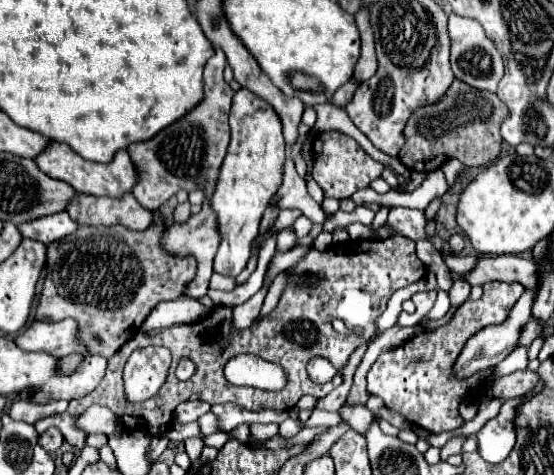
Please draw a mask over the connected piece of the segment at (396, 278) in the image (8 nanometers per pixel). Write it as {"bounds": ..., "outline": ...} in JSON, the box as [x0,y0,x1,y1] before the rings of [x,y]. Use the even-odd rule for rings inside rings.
{"bounds":[35,235,427,451],"outline":[[[393,235],[389,239],[365,239],[365,241],[347,241],[347,243],[341,243],[337,247],[331,247],[331,249],[325,249],[325,251],[317,251],[317,249],[309,249],[307,255],[291,269],[285,271],[287,273],[287,287],[285,291],[281,293],[281,299],[277,303],[277,307],[263,319],[253,321],[251,327],[247,329],[241,329],[241,331],[235,331],[233,327],[233,307],[231,305],[219,305],[215,309],[211,309],[211,313],[203,319],[199,319],[197,323],[185,323],[185,325],[173,325],[165,331],[159,331],[157,335],[141,335],[141,331],[129,339],[129,343],[125,343],[113,357],[113,363],[125,363],[131,355],[131,351],[135,349],[141,349],[141,347],[147,347],[147,345],[165,345],[171,355],[173,355],[173,363],[171,363],[171,369],[169,369],[169,377],[167,377],[167,383],[161,387],[161,395],[155,395],[151,399],[147,399],[145,403],[129,403],[125,399],[124,383],[123,383],[123,397],[105,397],[105,401],[83,401],[83,399],[77,399],[77,401],[71,401],[67,411],[65,413],[59,413],[59,415],[49,415],[48,417],[39,419],[35,424],[35,429],[39,434],[43,433],[47,427],[55,426],[61,429],[65,441],[69,441],[77,451],[85,447],[85,439],[87,439],[87,433],[81,431],[77,427],[77,417],[91,405],[105,405],[109,407],[123,423],[123,427],[127,431],[147,431],[151,427],[151,435],[159,435],[159,433],[165,433],[165,429],[169,431],[171,429],[171,421],[173,421],[173,411],[179,403],[183,401],[189,401],[189,397],[193,393],[201,393],[201,399],[211,403],[211,405],[217,405],[217,403],[235,403],[247,411],[261,411],[261,409],[279,409],[279,411],[287,411],[287,409],[293,409],[297,405],[297,401],[303,397],[303,395],[313,395],[313,397],[325,397],[329,391],[333,391],[333,387],[339,387],[343,383],[343,367],[349,363],[349,357],[351,353],[369,341],[369,337],[373,335],[375,331],[375,321],[377,317],[385,311],[387,307],[387,301],[389,297],[401,289],[401,287],[407,287],[411,283],[417,283],[419,279],[425,277],[427,273],[427,267],[421,263],[421,259],[417,257],[415,253],[415,241],[411,239],[405,239],[405,237],[399,237],[399,235]],[[333,319],[343,319],[347,327],[351,327],[351,333],[347,335],[339,335],[333,331],[331,327],[331,321]],[[237,353],[253,353],[253,355],[259,355],[261,359],[265,361],[273,361],[273,363],[279,363],[285,371],[287,371],[287,377],[289,377],[289,387],[285,387],[283,391],[279,393],[273,393],[273,391],[263,391],[263,389],[251,389],[251,387],[237,387],[237,385],[231,385],[225,375],[223,375],[223,367],[225,363],[237,355]],[[181,355],[187,355],[191,357],[199,369],[197,373],[187,379],[187,381],[179,381],[175,377],[175,367],[177,367],[177,361],[181,359]],[[311,357],[327,357],[333,367],[337,369],[337,377],[327,385],[327,387],[317,387],[309,377],[307,377],[307,371],[305,371],[305,365]]]}

